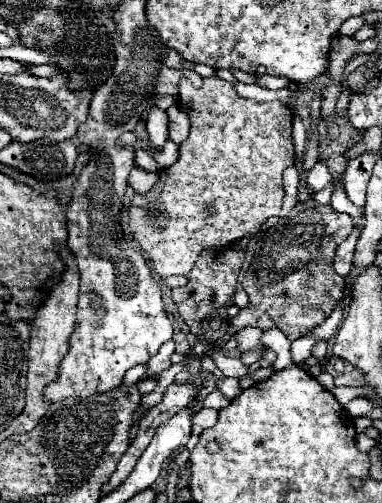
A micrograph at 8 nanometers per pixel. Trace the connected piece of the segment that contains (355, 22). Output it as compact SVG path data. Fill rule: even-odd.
M361 16L351 17L349 20L343 22L343 26L341 26L341 34L345 34L345 36L353 36L363 24L365 24L365 22L363 22Z

